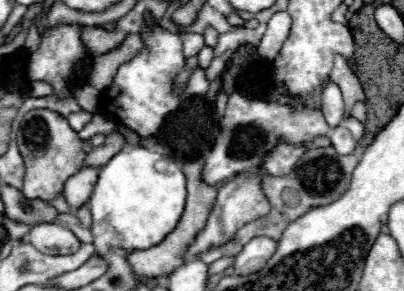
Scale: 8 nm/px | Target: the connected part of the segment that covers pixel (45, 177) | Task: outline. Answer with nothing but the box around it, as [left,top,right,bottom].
[17,108,85,200]

